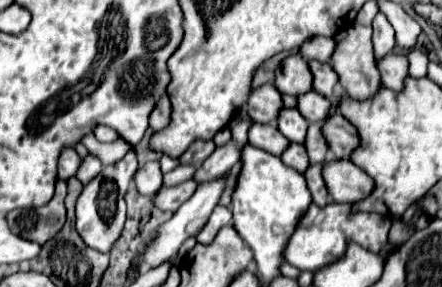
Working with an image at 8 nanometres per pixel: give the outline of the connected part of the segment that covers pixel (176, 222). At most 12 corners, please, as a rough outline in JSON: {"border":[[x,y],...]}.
{"border":[[226,175],[196,193],[158,227],[146,267],[158,267],[198,235],[218,205]]}

